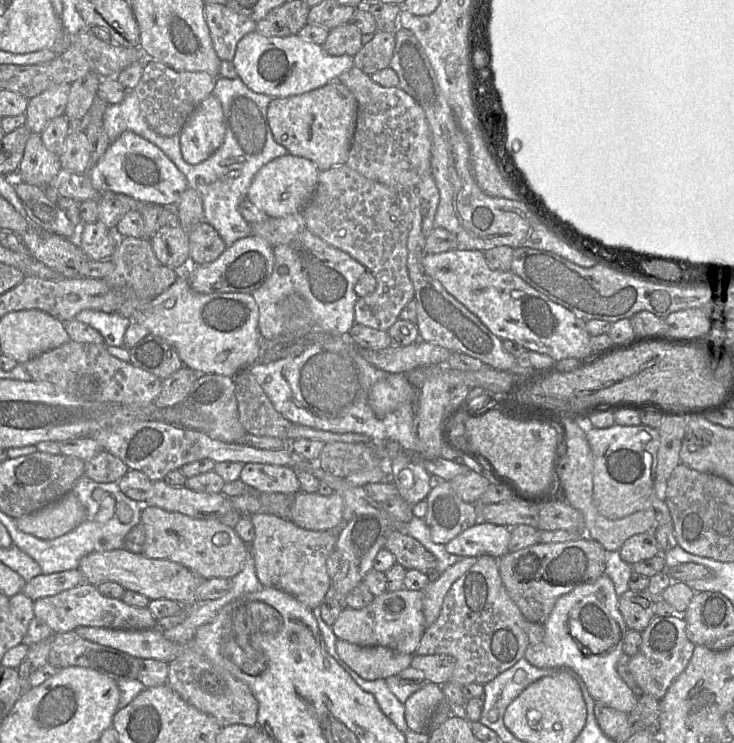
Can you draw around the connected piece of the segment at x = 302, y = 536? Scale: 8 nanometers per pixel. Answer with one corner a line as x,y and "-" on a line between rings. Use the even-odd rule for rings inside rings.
266,513
243,516
250,516
255,529
255,538
249,545
262,586
291,595
310,610
320,607
331,588
326,563
336,549
338,530
309,531

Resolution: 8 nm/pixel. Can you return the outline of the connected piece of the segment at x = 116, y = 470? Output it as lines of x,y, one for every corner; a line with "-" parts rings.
101,451
85,461
85,475
95,482
118,482
128,470
121,459
107,451

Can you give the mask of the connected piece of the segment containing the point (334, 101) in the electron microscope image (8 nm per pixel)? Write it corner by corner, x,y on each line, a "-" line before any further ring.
337,80
303,94
272,98
267,107
267,121
275,141
284,146
289,154
311,160
319,171
346,164
355,129
356,115
357,101
354,95

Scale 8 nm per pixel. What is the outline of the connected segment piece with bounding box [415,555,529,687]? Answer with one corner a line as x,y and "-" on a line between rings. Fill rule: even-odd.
482,555
452,584
437,620
424,630
415,654
452,656
455,667
448,681
462,687
494,680
524,657
528,645
526,619
502,582
498,559

